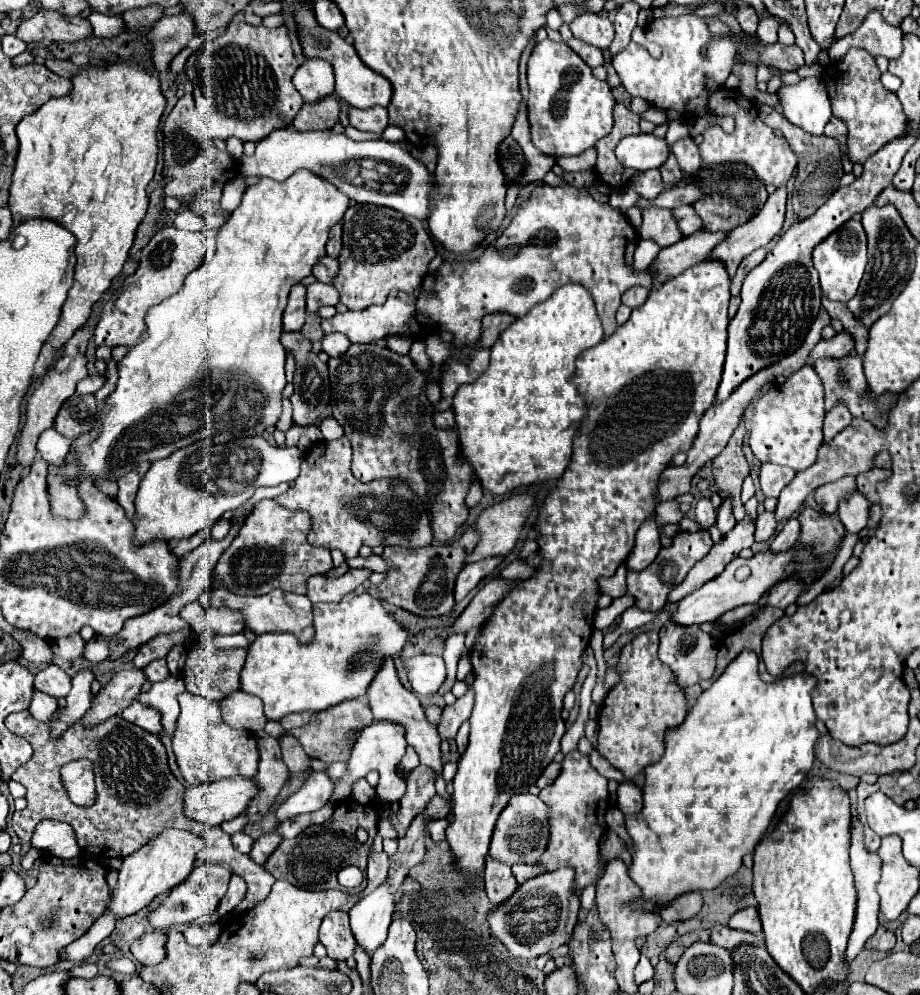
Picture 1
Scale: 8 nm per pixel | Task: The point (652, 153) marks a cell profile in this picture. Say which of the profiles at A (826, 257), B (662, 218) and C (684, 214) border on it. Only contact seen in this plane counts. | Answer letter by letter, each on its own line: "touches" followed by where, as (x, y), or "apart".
A: apart
B: apart
C: apart

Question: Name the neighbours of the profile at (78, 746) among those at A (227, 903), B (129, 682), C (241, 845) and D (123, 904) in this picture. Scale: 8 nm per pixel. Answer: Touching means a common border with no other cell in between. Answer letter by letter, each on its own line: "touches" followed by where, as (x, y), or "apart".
A: touches (245, 888)
B: touches (99, 721)
C: touches (235, 848)
D: touches (164, 830)

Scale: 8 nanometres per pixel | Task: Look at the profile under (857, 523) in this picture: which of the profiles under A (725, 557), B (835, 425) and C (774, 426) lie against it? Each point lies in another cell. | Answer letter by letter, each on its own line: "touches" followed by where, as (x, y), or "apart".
A: apart
B: apart
C: apart

